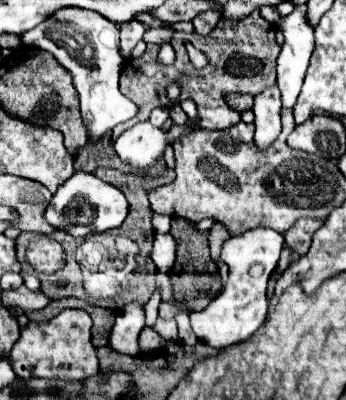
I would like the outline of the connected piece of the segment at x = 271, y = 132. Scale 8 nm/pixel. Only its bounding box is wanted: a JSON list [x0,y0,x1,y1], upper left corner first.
[254,85,282,151]

